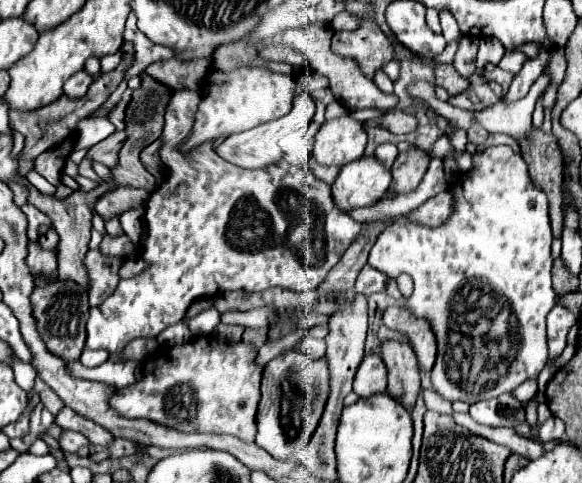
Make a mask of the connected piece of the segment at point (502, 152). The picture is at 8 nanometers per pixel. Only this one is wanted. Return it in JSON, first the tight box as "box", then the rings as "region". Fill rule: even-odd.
{"box":[369,146,557,402],"region":[[[491,146],[483,154],[473,156],[475,168],[463,174],[449,190],[455,196],[455,212],[439,228],[427,228],[421,224],[407,222],[399,218],[387,226],[369,254],[369,264],[379,272],[393,278],[393,274],[409,274],[415,282],[413,296],[407,300],[407,308],[417,318],[427,318],[437,336],[439,344],[439,362],[431,370],[433,388],[447,400],[477,402],[487,398],[497,398],[501,394],[513,392],[521,382],[537,378],[543,366],[547,364],[547,346],[545,346],[545,314],[557,304],[557,294],[551,288],[551,224],[549,224],[549,202],[543,190],[539,190],[529,178],[527,164],[521,154],[515,154],[509,146]],[[461,316],[477,316],[475,324],[485,318],[489,328],[499,318],[505,316],[505,330],[501,336],[489,340],[493,348],[495,368],[489,372],[489,380],[483,384],[483,392],[469,394],[461,390],[455,382],[447,378],[445,354],[449,342],[449,320],[457,322]]]}

